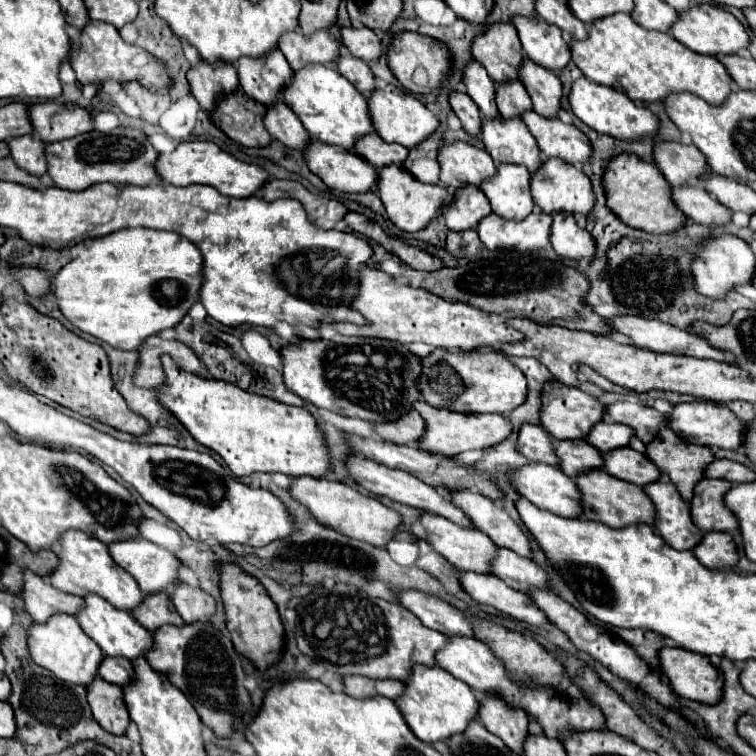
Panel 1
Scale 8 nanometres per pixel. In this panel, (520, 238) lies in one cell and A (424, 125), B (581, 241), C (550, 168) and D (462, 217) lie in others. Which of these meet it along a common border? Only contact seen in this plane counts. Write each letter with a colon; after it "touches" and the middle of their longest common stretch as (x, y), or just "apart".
A: apart
B: touches (550, 229)
C: touches (543, 212)
D: touches (482, 219)

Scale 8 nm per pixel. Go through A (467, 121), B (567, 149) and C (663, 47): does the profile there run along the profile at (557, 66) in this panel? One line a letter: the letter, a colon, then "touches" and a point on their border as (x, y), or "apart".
A: apart
B: apart
C: touches (570, 50)

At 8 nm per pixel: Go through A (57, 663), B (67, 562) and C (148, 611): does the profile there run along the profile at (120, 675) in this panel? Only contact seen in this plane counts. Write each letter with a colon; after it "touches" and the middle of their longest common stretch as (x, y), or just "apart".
A: touches (100, 665)
B: apart
C: apart

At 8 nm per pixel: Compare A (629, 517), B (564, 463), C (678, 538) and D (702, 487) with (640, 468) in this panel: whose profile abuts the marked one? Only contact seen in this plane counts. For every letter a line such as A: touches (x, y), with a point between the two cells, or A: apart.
A: touches (620, 479)
B: touches (602, 460)
C: touches (651, 481)
D: apart

